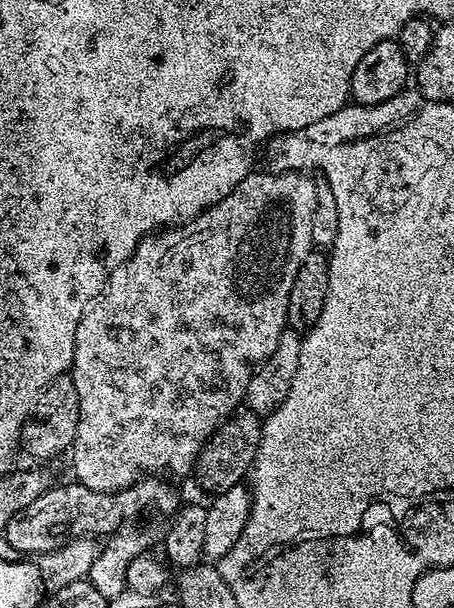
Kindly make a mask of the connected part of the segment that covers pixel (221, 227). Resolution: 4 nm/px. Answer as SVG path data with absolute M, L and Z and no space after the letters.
M253 170L246 178L242 178L242 182L238 182L238 186L234 186L234 190L230 190L230 194L226 194L226 198L222 198L222 202L210 206L199 216L179 226L169 226L145 236L132 251L129 260L118 266L114 274L110 274L108 285L92 301L78 322L70 369L74 390L78 390L80 407L78 430L70 449L70 457L72 472L76 475L73 477L82 486L99 492L120 492L149 474L169 472L172 476L184 476L188 472L189 475L193 471L197 454L216 433L216 427L244 404L246 386L250 386L252 376L262 361L274 354L278 338L286 331L287 298L290 297L294 276L314 248L310 238L310 217L314 215L317 181L312 179L308 174L273 174L267 170Z

